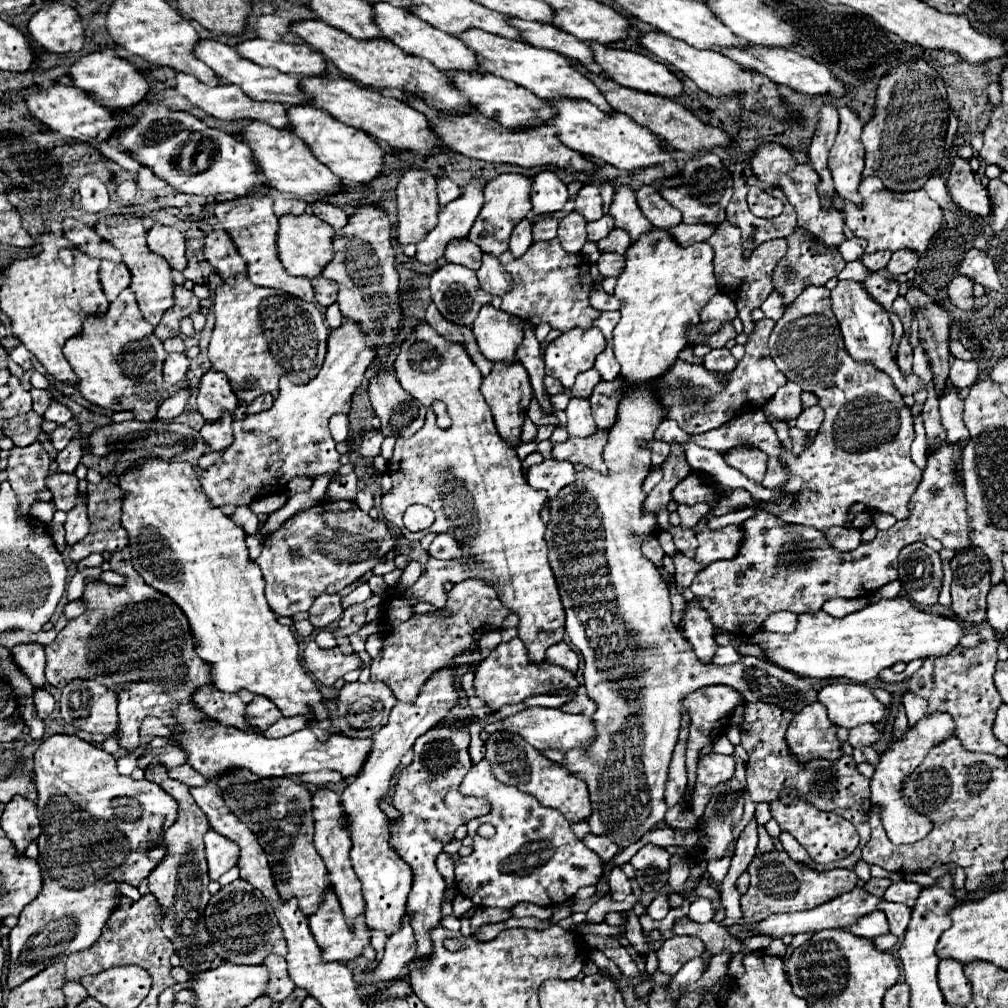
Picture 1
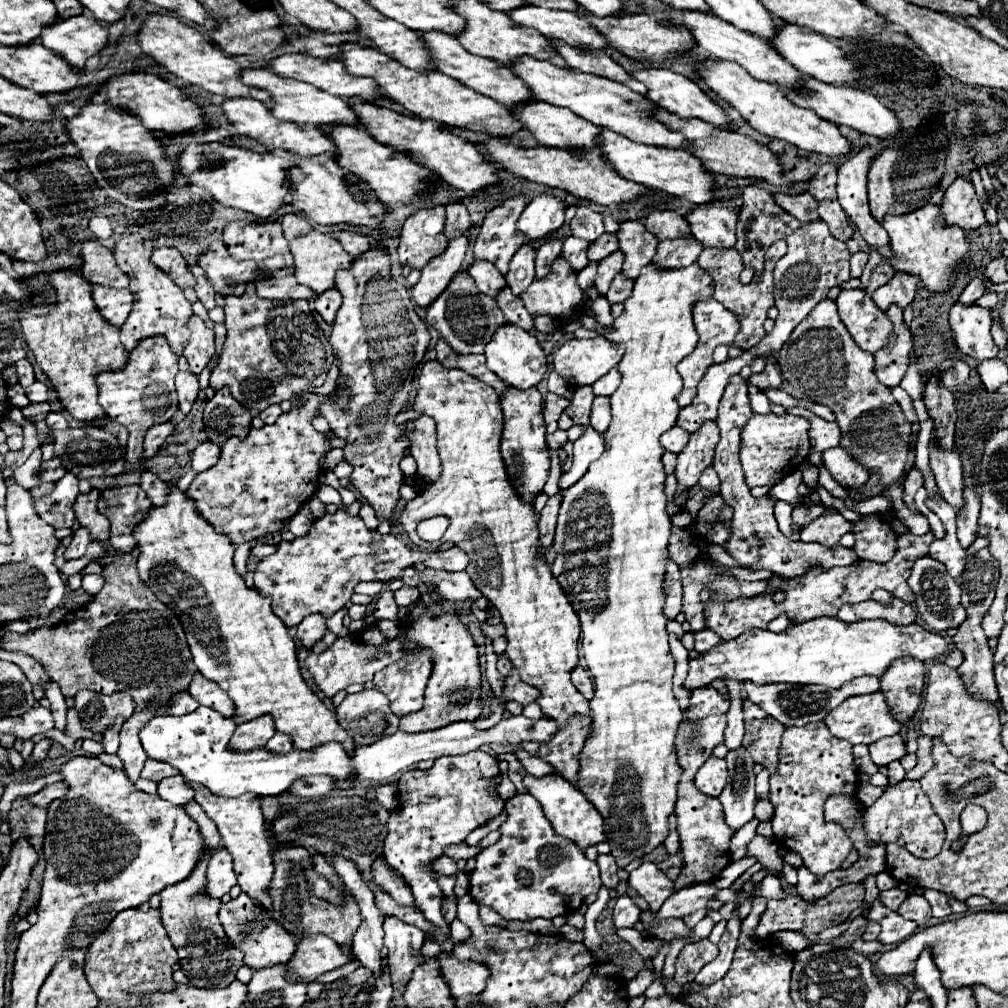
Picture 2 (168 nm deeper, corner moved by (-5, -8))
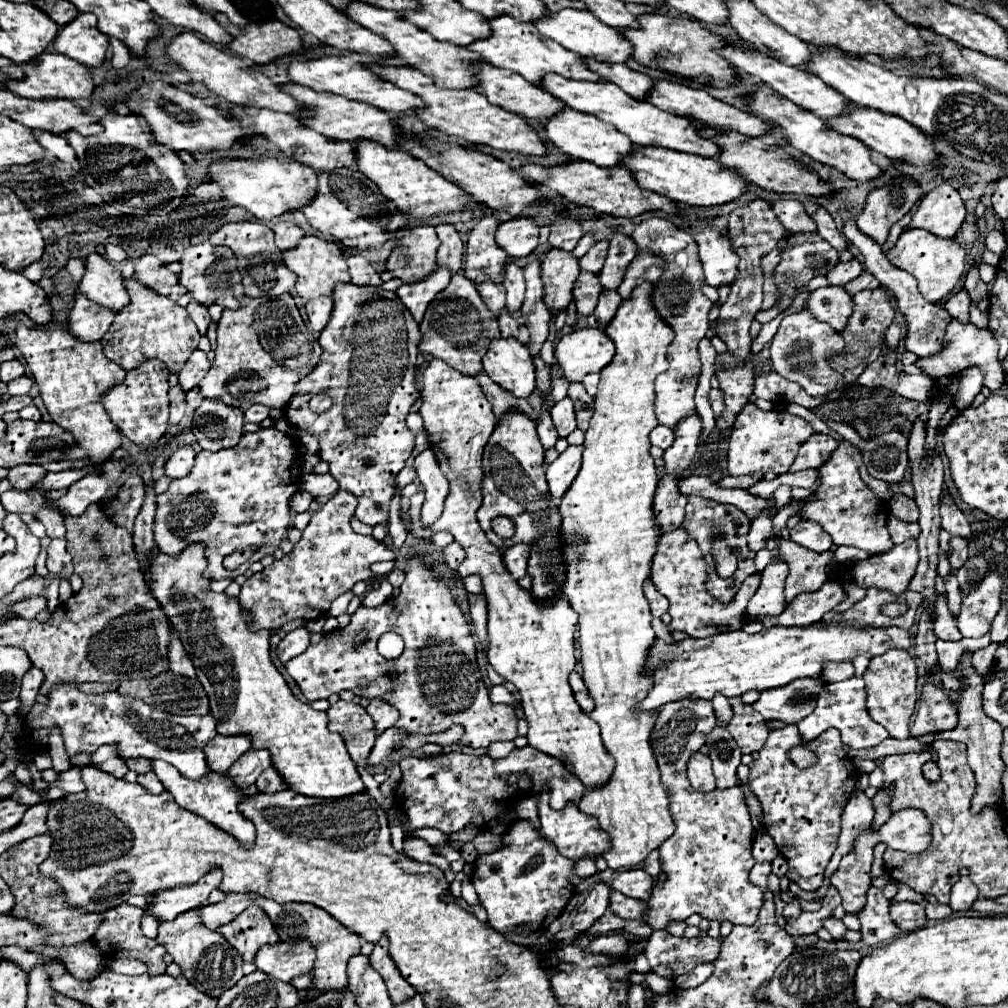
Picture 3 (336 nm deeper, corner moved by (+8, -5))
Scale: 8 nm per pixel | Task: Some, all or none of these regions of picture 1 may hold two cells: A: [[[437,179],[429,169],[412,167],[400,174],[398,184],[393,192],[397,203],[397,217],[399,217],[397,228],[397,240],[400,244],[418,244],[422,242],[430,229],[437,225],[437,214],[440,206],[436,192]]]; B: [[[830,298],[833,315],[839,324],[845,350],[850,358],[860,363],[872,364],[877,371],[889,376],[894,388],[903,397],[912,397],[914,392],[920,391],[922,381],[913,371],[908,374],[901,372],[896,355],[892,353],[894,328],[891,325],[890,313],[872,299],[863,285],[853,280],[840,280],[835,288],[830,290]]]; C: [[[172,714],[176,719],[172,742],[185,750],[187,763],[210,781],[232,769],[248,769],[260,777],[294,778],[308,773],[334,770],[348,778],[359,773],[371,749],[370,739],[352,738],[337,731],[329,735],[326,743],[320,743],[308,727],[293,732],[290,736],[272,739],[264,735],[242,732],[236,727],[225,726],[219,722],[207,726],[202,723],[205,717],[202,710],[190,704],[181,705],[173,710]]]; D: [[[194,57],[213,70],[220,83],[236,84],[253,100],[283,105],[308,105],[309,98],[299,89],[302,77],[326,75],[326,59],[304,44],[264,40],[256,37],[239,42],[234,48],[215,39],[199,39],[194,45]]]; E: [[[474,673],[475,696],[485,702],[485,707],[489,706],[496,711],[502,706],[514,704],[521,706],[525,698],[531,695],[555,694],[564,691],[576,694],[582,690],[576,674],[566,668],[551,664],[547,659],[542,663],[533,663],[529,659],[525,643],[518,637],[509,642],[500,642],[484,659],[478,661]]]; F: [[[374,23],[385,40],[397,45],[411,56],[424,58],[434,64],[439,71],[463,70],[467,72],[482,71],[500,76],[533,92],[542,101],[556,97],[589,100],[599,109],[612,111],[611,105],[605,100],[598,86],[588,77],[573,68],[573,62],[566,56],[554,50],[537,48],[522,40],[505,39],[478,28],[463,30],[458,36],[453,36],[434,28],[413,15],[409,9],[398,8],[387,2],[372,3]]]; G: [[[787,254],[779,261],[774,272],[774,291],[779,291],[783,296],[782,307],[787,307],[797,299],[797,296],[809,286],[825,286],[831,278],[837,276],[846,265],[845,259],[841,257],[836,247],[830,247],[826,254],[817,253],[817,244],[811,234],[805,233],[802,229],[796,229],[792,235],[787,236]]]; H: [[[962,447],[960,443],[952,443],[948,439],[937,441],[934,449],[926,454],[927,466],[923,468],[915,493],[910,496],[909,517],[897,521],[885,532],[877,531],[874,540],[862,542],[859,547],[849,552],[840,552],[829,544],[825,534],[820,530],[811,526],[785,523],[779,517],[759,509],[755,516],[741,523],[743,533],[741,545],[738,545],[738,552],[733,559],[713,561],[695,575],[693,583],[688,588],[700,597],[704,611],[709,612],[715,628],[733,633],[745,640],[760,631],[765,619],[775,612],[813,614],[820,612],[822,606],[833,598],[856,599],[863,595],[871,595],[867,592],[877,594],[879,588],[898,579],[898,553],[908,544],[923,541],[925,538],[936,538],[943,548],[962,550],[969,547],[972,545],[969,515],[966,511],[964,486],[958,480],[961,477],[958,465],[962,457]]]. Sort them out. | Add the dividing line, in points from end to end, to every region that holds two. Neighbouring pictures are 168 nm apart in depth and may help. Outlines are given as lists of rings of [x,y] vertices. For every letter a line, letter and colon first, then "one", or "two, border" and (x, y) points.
A: one
B: one
C: one
D: two, border (233, 49), (259, 65), (275, 67), (279, 71), (297, 74), (300, 78)
E: one
F: two, border (455, 37), (475, 54), (475, 60), (479, 69)
G: one
H: one

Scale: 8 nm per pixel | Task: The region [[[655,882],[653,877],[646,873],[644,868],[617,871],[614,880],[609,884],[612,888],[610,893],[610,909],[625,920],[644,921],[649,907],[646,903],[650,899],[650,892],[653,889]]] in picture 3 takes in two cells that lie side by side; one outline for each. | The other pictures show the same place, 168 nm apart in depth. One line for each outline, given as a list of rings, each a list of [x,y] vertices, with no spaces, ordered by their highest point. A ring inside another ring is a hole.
[[[644,868],[617,871],[614,880],[609,884],[610,888],[619,891],[625,897],[647,901],[655,882],[653,877],[646,873]]]
[[[619,891],[610,893],[610,909],[625,920],[644,921],[649,907],[645,901],[625,897]]]

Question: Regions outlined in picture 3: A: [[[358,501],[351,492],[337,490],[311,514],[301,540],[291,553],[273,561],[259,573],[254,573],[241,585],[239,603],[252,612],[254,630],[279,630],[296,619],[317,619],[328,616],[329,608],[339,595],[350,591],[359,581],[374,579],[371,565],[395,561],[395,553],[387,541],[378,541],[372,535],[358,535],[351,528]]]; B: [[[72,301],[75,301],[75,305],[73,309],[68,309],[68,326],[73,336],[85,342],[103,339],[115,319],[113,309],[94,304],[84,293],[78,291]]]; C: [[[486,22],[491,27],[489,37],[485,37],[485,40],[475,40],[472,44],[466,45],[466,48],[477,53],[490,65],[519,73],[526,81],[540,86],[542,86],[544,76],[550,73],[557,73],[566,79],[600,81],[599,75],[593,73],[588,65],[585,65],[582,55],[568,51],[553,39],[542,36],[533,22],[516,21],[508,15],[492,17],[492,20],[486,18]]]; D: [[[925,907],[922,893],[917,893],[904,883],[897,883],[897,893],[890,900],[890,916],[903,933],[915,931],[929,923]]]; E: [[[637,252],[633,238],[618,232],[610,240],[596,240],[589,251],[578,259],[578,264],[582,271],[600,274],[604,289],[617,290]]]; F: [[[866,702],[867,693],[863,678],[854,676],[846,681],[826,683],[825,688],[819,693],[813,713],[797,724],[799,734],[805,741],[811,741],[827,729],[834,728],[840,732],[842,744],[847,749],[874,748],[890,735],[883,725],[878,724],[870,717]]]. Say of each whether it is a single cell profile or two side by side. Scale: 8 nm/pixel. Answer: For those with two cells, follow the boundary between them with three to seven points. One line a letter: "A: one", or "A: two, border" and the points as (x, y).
A: one
B: one
C: one
D: two, border (924, 902), (902, 900), (890, 904)
E: two, border (609, 240), (605, 257), (600, 273)
F: one

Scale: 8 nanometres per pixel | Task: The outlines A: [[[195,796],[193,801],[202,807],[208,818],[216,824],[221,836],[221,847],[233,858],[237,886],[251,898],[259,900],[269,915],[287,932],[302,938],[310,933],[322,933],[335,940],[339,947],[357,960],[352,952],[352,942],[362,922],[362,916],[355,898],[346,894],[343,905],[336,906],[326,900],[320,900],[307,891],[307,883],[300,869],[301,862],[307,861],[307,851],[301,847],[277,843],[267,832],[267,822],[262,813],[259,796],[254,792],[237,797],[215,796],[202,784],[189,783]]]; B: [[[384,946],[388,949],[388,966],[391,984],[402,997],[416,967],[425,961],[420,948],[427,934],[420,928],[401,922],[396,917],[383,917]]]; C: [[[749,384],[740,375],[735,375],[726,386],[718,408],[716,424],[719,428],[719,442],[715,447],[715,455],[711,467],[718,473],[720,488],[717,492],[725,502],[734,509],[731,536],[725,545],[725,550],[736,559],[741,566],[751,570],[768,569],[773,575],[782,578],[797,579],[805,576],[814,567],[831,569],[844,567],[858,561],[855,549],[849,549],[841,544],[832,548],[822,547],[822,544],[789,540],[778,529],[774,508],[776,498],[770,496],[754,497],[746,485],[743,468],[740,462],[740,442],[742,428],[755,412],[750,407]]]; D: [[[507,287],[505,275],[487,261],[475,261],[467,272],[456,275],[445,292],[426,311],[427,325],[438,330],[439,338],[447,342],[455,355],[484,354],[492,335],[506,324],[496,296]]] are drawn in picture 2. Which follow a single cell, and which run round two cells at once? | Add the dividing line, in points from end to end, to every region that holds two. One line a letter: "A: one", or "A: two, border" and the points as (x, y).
A: two, border (270, 837), (268, 840), (272, 849), (274, 871), (266, 889), (271, 905), (269, 910)
B: one
C: one
D: two, border (467, 272), (480, 291), (495, 299)

